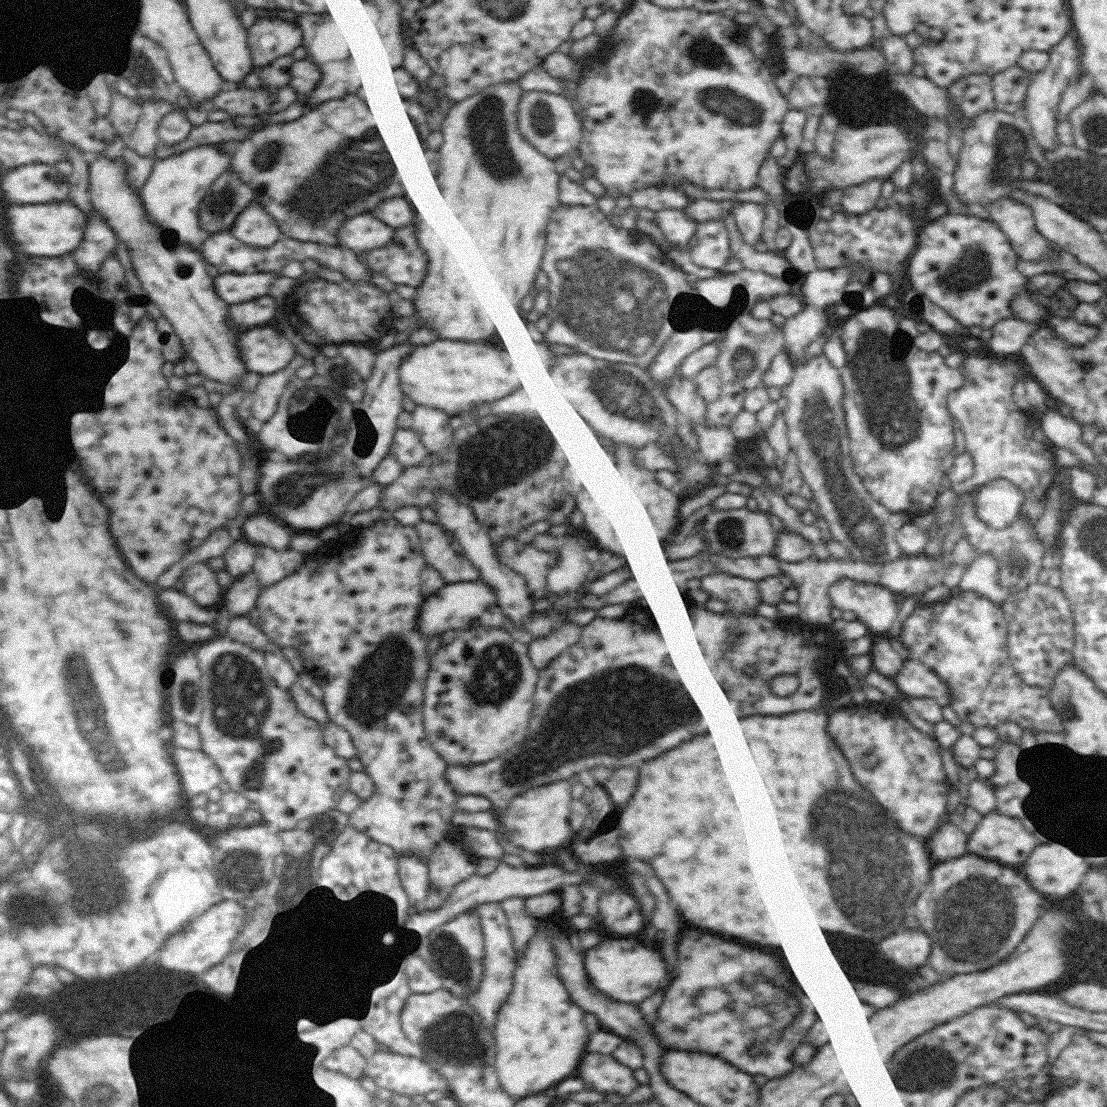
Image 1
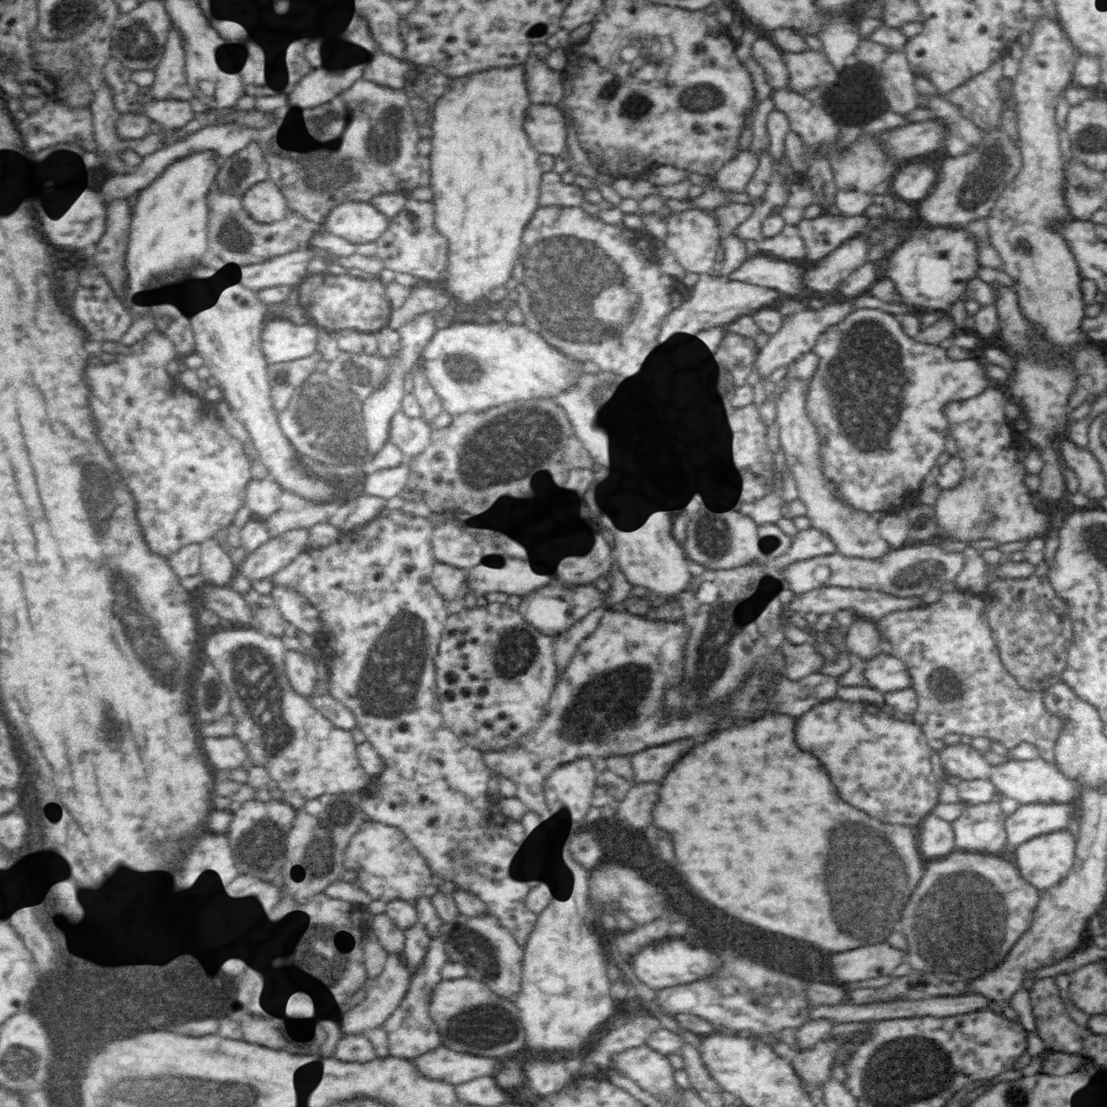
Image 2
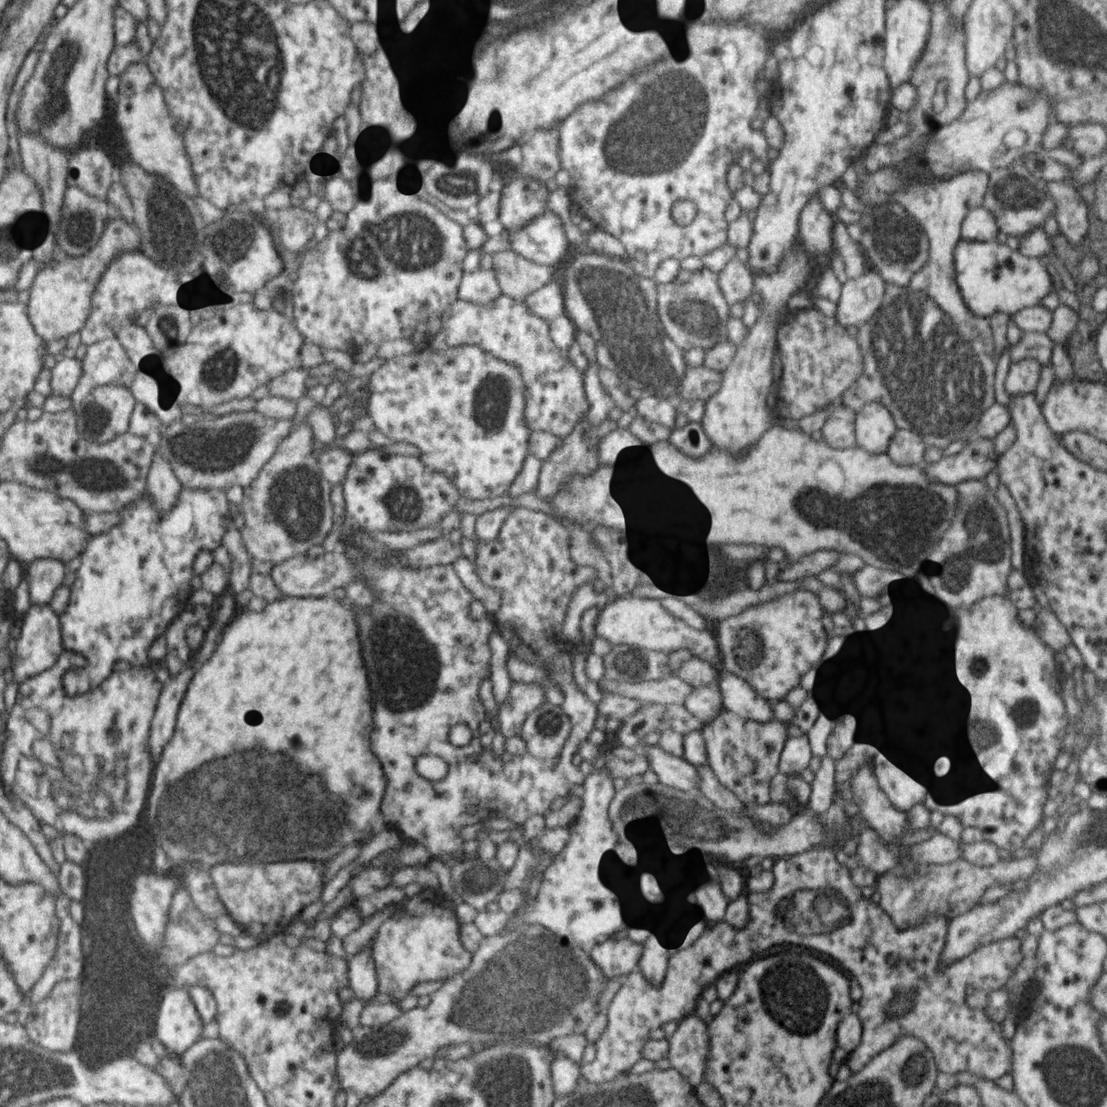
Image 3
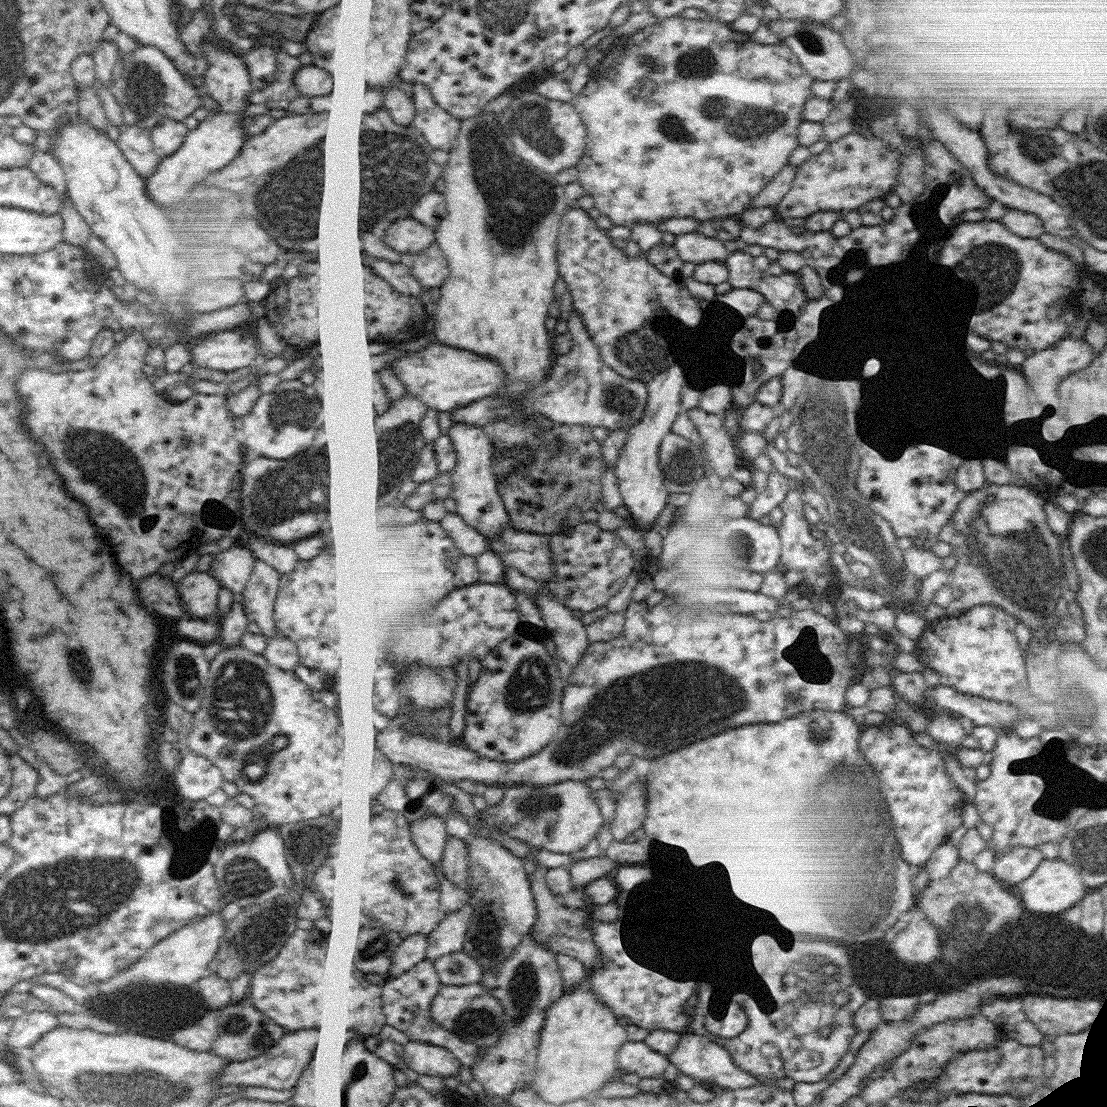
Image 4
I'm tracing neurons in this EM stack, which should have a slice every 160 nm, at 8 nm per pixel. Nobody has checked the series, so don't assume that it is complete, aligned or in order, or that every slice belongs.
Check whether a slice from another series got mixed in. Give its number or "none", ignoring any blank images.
none

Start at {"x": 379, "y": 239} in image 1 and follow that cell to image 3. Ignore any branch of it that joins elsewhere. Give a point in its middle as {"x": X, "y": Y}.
{"x": 874, "y": 426}

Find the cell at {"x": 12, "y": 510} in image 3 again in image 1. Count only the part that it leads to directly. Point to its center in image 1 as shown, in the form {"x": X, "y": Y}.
{"x": 540, "y": 1036}

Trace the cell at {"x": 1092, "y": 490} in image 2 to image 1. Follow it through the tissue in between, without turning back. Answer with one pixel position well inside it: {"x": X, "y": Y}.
{"x": 1065, "y": 433}

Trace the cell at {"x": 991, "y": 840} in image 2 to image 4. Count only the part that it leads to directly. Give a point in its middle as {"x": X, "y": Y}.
{"x": 1021, "y": 863}

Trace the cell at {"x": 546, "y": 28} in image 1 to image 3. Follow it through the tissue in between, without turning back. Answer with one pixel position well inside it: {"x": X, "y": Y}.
{"x": 1073, "y": 549}

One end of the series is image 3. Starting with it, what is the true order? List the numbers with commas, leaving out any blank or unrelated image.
3, 4, 1, 2

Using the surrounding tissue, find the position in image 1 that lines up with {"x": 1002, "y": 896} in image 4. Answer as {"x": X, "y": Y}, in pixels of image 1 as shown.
{"x": 1007, "y": 890}

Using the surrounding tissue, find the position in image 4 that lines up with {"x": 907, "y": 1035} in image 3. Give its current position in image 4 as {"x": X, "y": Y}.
{"x": 1029, "y": 169}

